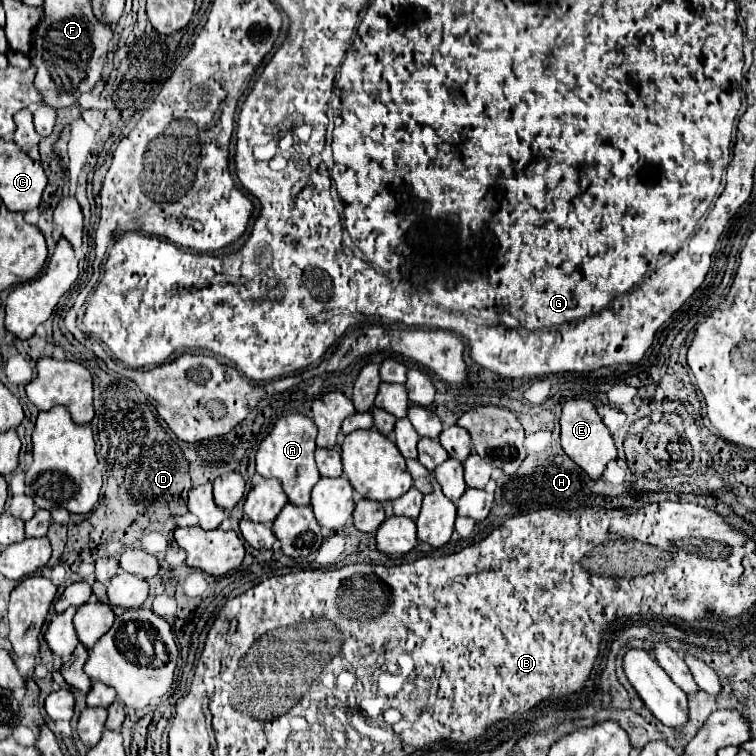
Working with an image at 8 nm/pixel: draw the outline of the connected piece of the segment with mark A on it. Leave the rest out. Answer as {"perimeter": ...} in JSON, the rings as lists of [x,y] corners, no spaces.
{"perimeter":[[[289,414],[277,420],[271,434],[261,442],[257,450],[257,474],[261,474],[263,478],[277,478],[283,484],[289,502],[297,506],[309,504],[311,490],[321,478],[313,458],[315,436],[317,436],[317,426],[311,418],[303,414]]]}

